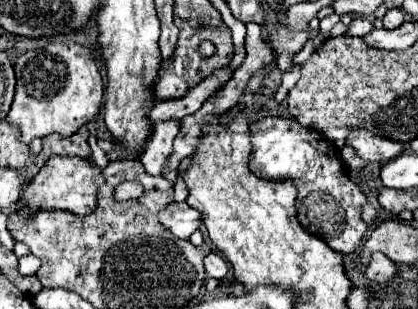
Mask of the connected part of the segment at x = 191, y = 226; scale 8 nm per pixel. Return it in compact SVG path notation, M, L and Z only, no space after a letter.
M187 203L167 205L165 209L159 211L159 219L177 239L189 239L189 235L197 231L203 223L203 215L189 207Z

